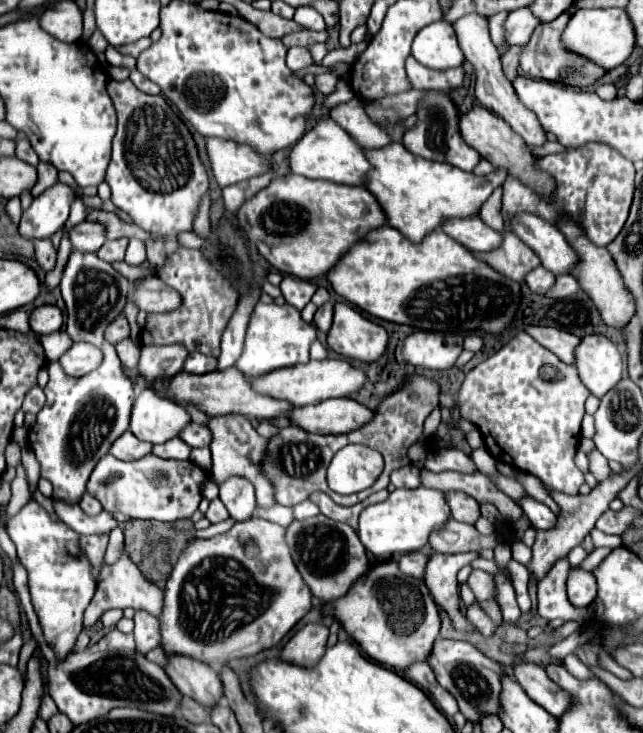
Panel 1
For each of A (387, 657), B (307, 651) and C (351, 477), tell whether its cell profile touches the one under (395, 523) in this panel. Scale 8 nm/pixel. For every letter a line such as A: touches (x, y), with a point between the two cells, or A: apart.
A: touches (385, 559)
B: apart
C: apart

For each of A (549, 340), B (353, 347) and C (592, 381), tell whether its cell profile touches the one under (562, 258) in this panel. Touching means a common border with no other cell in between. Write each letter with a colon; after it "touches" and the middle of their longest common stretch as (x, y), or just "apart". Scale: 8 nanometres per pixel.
A: apart
B: apart
C: apart

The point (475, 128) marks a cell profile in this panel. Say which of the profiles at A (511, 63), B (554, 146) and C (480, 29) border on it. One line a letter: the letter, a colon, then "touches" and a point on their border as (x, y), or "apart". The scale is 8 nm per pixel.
A: apart
B: touches (531, 152)
C: touches (506, 122)

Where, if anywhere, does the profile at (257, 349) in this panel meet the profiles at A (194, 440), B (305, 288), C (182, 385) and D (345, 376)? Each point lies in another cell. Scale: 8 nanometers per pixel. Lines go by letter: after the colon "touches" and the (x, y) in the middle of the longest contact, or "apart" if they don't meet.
A: apart
B: touches (293, 306)
C: touches (241, 372)
D: touches (281, 367)

